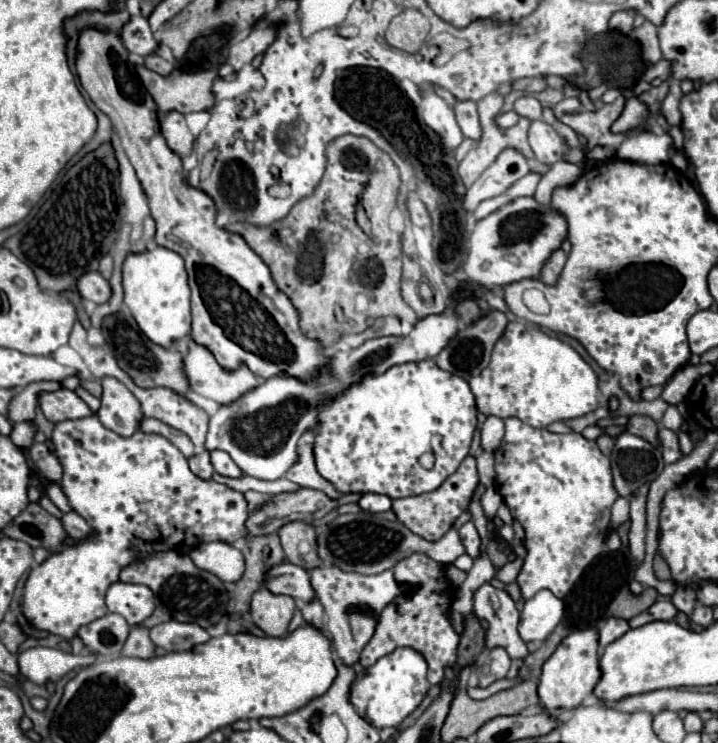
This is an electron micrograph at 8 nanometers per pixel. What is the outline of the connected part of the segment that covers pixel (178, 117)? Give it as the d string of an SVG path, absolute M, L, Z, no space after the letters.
M169 112L163 120L161 120L161 134L167 140L167 146L179 154L179 156L189 156L193 152L193 144L195 138L191 134L191 130L185 124L183 114L179 112Z

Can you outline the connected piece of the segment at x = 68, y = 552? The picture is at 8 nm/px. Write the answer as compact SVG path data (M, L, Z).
M87 416L81 420L65 420L55 424L51 440L55 454L63 464L61 488L73 510L91 524L97 536L81 540L73 548L67 546L65 552L49 556L43 564L29 572L23 590L21 612L37 630L45 630L61 638L73 638L77 628L105 616L107 588L119 580L119 570L123 566L141 556L153 554L157 550L173 550L185 542L187 548L193 548L199 542L233 542L245 536L245 520L249 510L243 494L213 480L201 480L195 476L187 466L187 458L163 436L137 432L131 438L121 438L107 430L97 420L97 416Z

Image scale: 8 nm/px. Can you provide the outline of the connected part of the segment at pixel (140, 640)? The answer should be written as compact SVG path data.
M143 626L131 628L129 640L125 642L125 648L121 650L123 656L133 656L133 658L143 658L149 660L155 656L155 646L149 640L149 630Z

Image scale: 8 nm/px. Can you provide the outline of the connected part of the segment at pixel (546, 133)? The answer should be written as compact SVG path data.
M533 120L529 128L529 146L535 158L543 164L555 164L561 160L565 148L561 144L561 136L553 126L543 120Z

